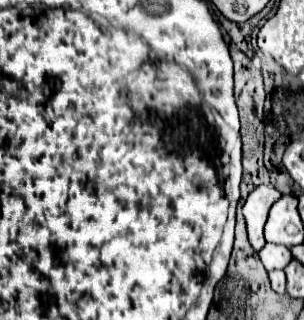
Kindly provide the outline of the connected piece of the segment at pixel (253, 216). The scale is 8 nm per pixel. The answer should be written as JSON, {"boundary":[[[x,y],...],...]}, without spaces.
{"boundary":[[[262,184],[262,186],[256,186],[248,200],[244,202],[242,206],[242,214],[246,218],[246,226],[248,226],[248,240],[252,244],[252,248],[258,252],[266,242],[264,242],[264,234],[262,234],[262,228],[266,224],[266,218],[268,218],[268,210],[270,206],[280,198],[282,194],[270,186],[270,184]]]}

